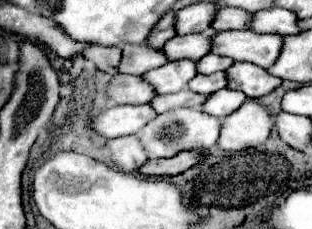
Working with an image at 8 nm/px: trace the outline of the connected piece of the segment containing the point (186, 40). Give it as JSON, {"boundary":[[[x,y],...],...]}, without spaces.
{"boundary":[[[187,34],[187,36],[173,36],[163,46],[167,52],[167,60],[201,60],[211,50],[211,36],[209,34]]]}

